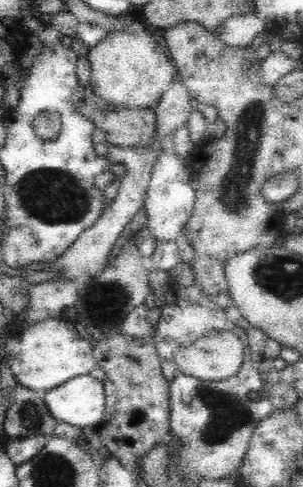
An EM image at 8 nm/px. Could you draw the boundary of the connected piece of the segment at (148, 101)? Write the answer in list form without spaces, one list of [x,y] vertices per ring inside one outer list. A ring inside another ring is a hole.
[[[133,21],[121,31],[108,32],[102,41],[89,48],[92,70],[89,84],[111,107],[149,108],[159,102],[174,79],[176,69],[169,58],[153,35],[139,21]]]

